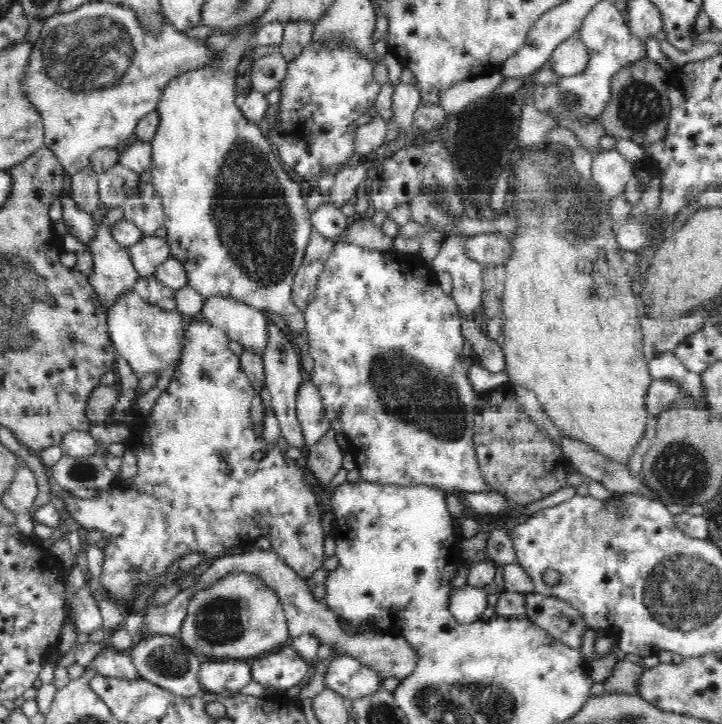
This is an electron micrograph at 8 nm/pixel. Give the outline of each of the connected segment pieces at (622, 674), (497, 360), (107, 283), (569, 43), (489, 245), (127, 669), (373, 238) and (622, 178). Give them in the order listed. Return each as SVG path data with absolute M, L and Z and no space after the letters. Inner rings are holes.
M617 659L612 676L604 682L606 693L636 693L639 695L638 685L646 667L638 665L628 659Z
M473 314L464 316L461 324L465 344L468 346L468 351L474 353L476 360L492 373L504 371L505 356L502 346L480 332L473 321Z
M120 206L110 209L104 216L106 217L106 222L97 226L96 234L94 234L92 242L90 242L90 254L93 263L91 275L87 279L91 287L98 292L98 299L102 301L104 307L109 309L121 293L127 292L133 288L140 276L136 272L127 248L118 245L111 235L111 223L115 223L117 220L123 218L123 207Z
M578 36L564 40L550 55L548 67L560 77L569 77L584 72L588 66L588 50Z
M499 231L481 233L462 240L466 255L484 266L500 266L510 255L508 236Z
M108 647L88 664L95 674L109 677L140 677L133 668L132 659L128 652L113 650Z
M351 221L347 230L333 238L336 244L356 244L367 250L392 251L393 238L371 222Z
M616 148L597 151L592 159L590 174L605 194L624 192L626 182L636 173L635 163L629 162Z

